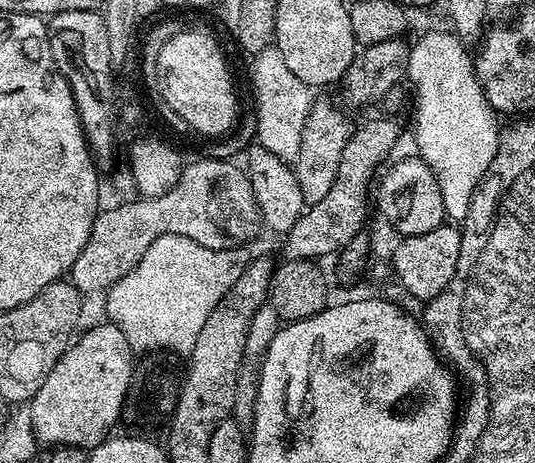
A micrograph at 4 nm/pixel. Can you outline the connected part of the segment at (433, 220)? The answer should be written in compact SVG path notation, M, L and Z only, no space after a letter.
M416 155L405 157L402 161L397 161L385 174L380 174L379 183L381 186L376 186L375 193L381 198L376 198L375 205L381 208L381 213L398 229L398 234L414 237L415 235L423 235L427 231L435 231L435 227L439 227L446 220L445 208L443 207L443 195L439 195L439 183L437 177L431 171L431 167L427 167L427 163L422 161Z

